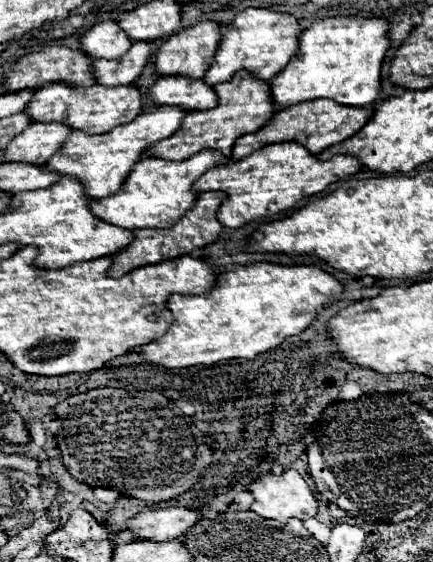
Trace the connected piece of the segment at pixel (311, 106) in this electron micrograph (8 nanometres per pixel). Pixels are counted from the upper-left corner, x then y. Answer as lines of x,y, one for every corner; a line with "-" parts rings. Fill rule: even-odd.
331,100
299,102
299,104
287,106
283,110
277,110
275,116
271,118
271,122
267,126
263,126
259,132
241,136
233,146
233,158
241,160
267,144
289,142
289,140
303,144
311,154
319,154
327,146
339,144
339,142
343,142
343,138
351,138
351,134
357,134
365,126
365,122
371,118
371,114
373,114
373,106
355,108
355,106
343,106
343,104
337,104

